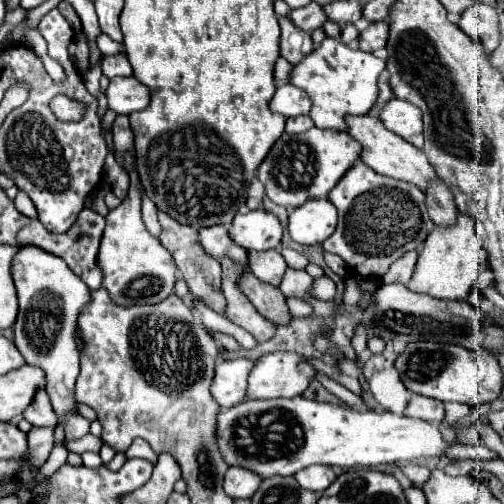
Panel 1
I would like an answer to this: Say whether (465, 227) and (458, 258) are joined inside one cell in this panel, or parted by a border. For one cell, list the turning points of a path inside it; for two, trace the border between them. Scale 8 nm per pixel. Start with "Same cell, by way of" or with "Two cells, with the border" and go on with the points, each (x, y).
Same cell, by way of (460, 243)

